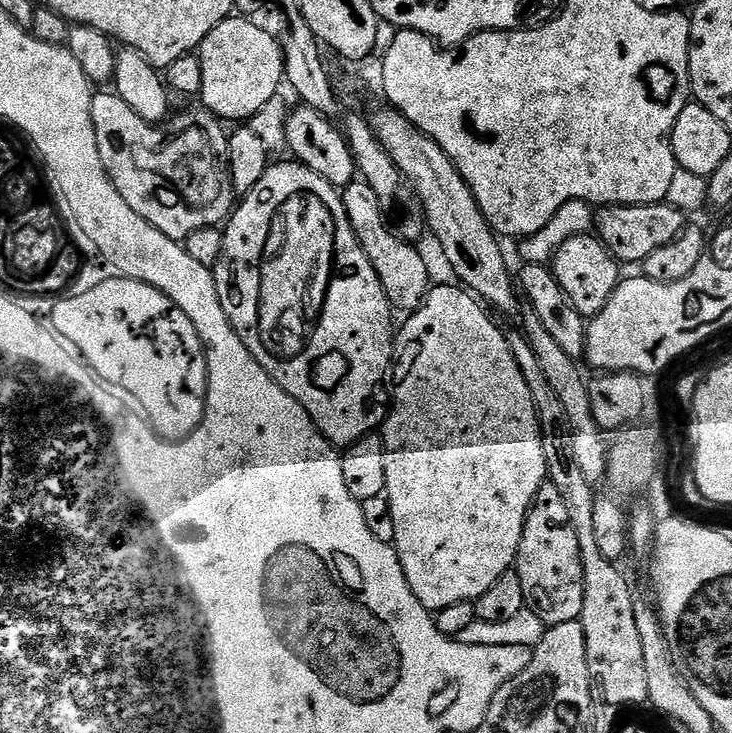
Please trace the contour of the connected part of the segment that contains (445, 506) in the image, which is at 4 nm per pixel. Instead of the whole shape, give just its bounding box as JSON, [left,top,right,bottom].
[382,284,549,614]

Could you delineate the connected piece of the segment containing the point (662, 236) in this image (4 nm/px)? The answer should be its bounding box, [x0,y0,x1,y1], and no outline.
[594,202,686,262]

